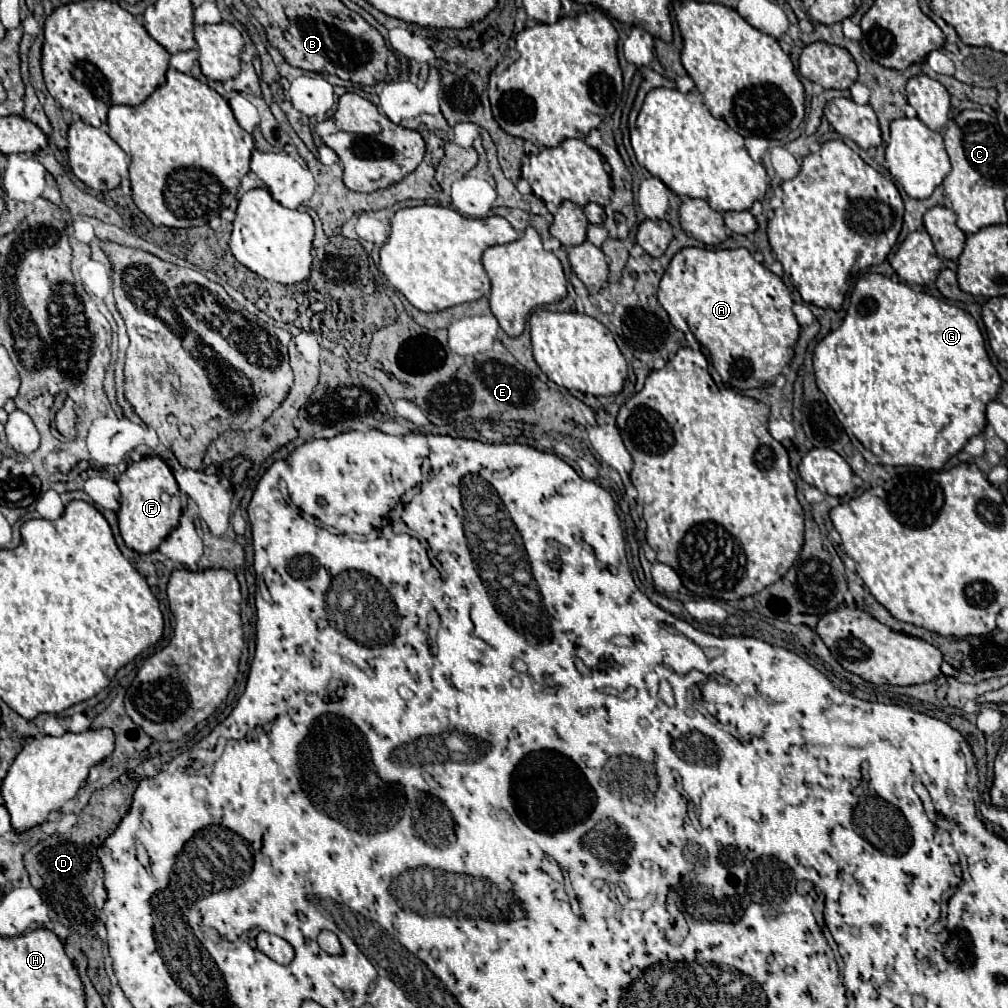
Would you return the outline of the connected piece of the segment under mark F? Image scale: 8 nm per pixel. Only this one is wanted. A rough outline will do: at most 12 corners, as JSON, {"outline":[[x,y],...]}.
{"outline":[[159,456],[119,476],[119,530],[147,554],[179,524],[183,498]]}

